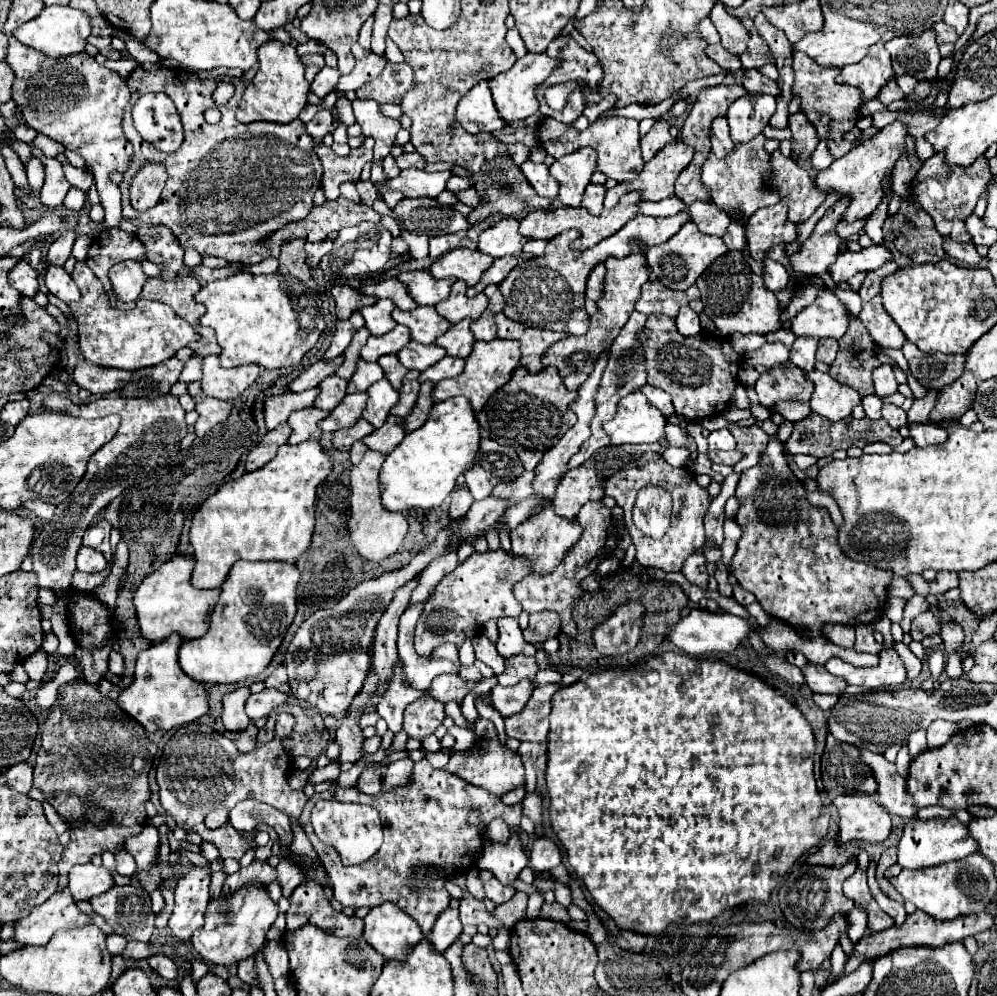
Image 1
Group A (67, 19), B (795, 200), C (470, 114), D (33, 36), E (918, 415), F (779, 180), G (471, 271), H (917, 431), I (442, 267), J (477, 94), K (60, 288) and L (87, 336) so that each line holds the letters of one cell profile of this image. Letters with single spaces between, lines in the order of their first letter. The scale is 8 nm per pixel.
A D
B F
C J
E
G I
H
K
L

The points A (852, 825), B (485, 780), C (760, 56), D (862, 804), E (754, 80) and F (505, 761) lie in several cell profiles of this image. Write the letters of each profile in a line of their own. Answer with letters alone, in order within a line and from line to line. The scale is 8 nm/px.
A D
B F
C
E

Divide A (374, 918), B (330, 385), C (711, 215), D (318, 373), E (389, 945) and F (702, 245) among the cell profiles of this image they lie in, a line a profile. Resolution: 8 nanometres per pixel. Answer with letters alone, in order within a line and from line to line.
A E
B
C
D
F

